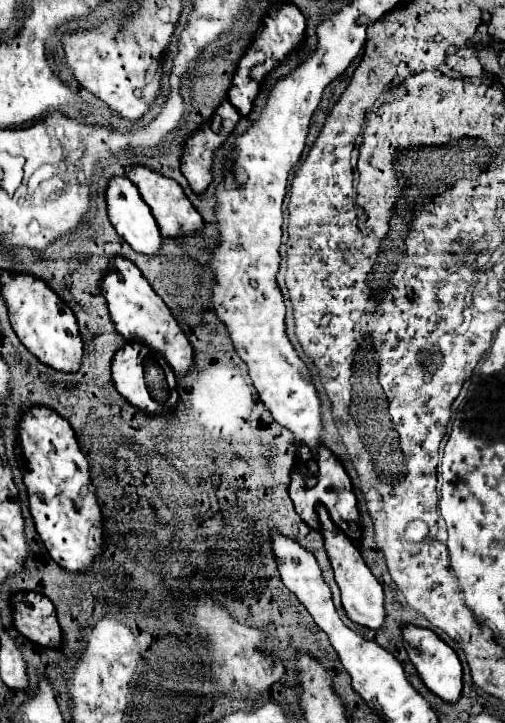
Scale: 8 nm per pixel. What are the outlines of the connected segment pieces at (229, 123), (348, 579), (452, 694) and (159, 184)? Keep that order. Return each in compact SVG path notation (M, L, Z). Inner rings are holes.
M223 99L213 117L183 143L181 173L195 193L203 193L211 183L213 153L229 137L239 117L239 111L227 99Z
M317 505L317 513L319 513L319 523L321 523L321 535L325 539L325 551L331 559L331 565L333 565L333 571L335 571L335 581L341 589L341 601L343 601L343 609L345 609L347 617L353 623L359 623L359 625L365 625L365 627L371 627L371 629L383 627L383 623L385 623L383 587L379 585L379 581L373 577L373 573L365 565L357 545L339 527L335 527L327 509L323 505Z
M407 623L401 627L401 635L403 635L403 647L407 647L407 655L409 655L411 663L415 665L419 677L427 685L427 689L431 689L443 701L455 703L459 699L461 687L463 687L461 685L461 661L459 661L457 653L445 641L441 641L431 629L425 629L425 627Z
M129 165L125 169L125 175L137 185L137 189L139 189L143 201L149 205L163 237L177 237L179 233L189 233L189 231L201 229L201 225L203 225L201 215L195 211L191 201L185 197L183 187L177 181L173 181L169 177L163 177L157 171L149 169L149 167L143 167L143 165Z

